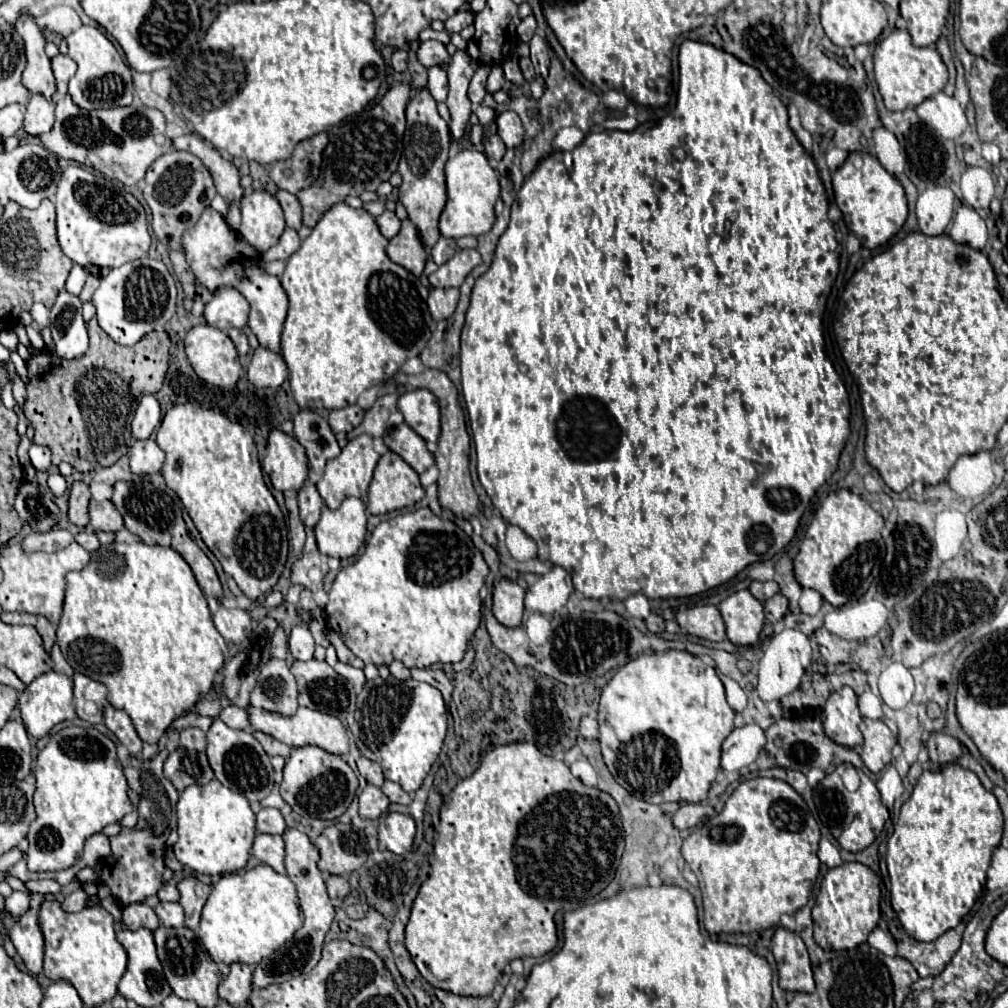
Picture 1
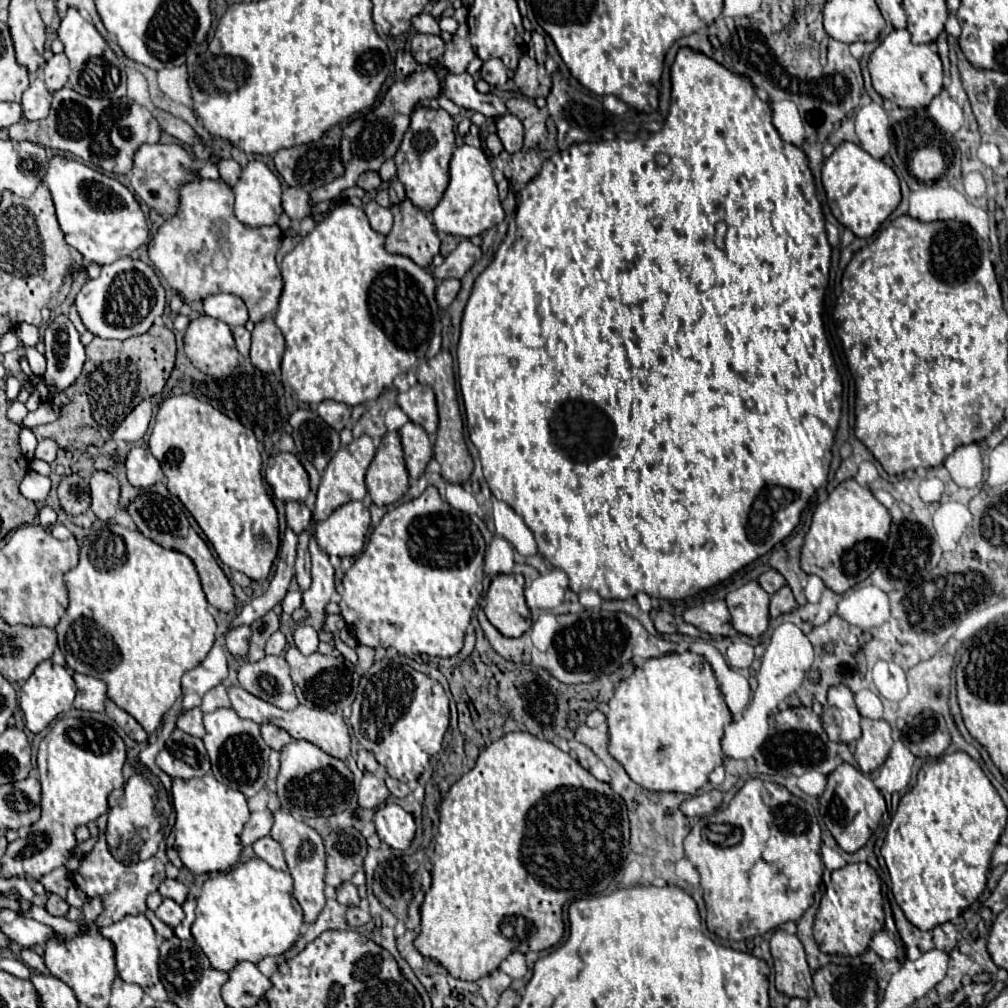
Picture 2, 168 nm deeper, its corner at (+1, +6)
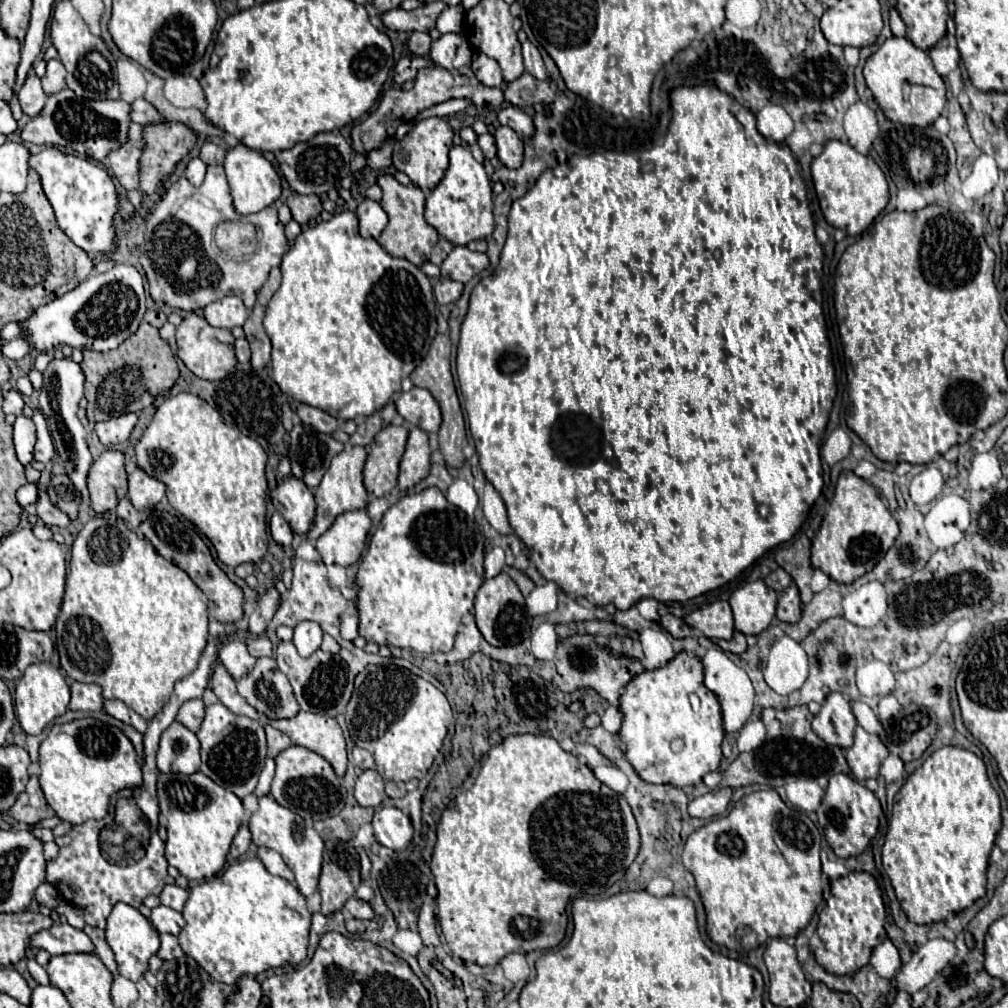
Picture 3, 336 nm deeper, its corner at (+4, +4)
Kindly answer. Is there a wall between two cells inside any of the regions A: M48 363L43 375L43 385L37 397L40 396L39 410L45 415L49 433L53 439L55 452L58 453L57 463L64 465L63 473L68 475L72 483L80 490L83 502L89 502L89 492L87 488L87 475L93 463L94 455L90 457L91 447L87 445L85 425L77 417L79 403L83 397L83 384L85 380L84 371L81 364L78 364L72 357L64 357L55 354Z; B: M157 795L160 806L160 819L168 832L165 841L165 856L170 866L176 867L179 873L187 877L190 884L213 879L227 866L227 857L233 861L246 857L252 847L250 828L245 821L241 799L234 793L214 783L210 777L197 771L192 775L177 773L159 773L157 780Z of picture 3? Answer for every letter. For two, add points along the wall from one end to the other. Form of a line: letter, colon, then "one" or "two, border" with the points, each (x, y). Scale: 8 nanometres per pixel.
A: one
B: two, border (244, 820), (231, 840), (229, 855)

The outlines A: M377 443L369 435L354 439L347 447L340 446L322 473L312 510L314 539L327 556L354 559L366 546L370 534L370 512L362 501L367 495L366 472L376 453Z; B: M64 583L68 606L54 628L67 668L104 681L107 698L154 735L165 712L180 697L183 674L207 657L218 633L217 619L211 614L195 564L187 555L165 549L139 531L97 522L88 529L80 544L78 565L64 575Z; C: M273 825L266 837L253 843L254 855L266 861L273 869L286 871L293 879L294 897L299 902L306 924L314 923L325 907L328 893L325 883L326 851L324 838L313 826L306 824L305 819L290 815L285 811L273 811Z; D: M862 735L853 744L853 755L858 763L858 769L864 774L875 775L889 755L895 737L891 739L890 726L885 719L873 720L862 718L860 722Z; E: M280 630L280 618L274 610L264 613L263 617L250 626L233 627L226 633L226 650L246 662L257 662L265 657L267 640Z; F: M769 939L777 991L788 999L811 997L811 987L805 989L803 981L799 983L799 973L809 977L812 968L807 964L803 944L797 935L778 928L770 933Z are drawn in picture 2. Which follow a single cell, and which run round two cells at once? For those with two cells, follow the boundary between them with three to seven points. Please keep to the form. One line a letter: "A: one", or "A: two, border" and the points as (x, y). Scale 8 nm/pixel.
A: two, border (361, 502), (358, 500), (348, 500), (314, 524)
B: one
C: two, border (269, 835), (279, 843), (288, 871)
D: one
E: two, border (250, 626), (248, 643), (245, 660)
F: one

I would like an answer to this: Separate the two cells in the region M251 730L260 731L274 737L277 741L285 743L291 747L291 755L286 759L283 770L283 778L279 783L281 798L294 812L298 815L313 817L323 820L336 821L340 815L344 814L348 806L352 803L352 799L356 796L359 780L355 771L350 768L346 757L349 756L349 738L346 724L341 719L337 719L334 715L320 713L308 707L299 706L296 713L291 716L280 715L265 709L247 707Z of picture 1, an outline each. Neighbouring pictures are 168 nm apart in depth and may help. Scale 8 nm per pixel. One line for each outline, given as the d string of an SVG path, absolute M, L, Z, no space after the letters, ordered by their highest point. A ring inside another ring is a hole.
M299 706L296 713L291 716L280 715L265 709L247 707L251 730L260 731L274 737L277 741L289 745L291 748L315 746L346 758L349 756L349 738L346 724L341 719L337 719L334 715L320 713L308 707Z
M315 746L291 748L279 783L281 798L298 815L336 821L356 796L359 780L346 758Z

